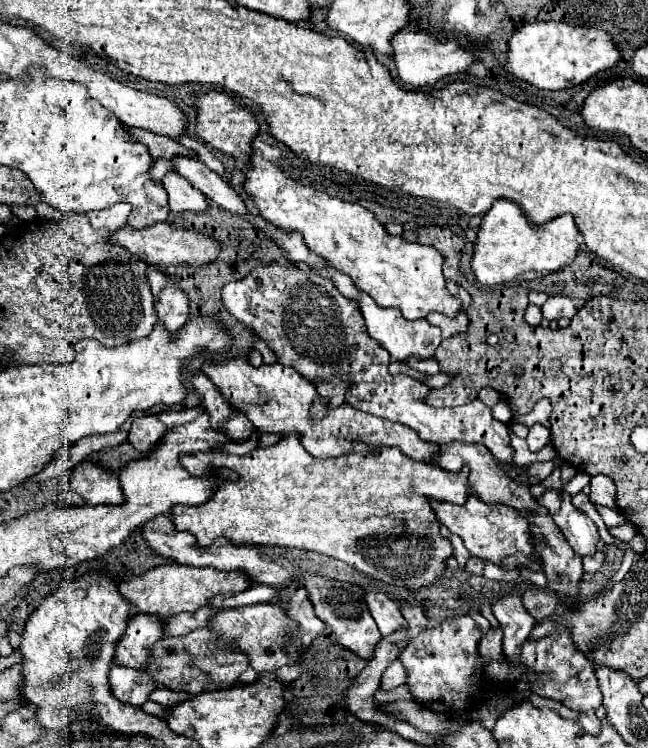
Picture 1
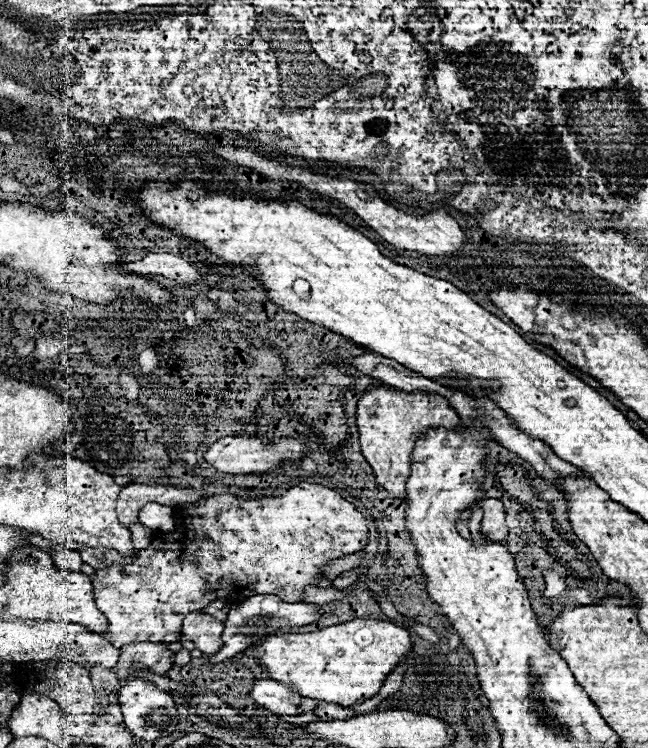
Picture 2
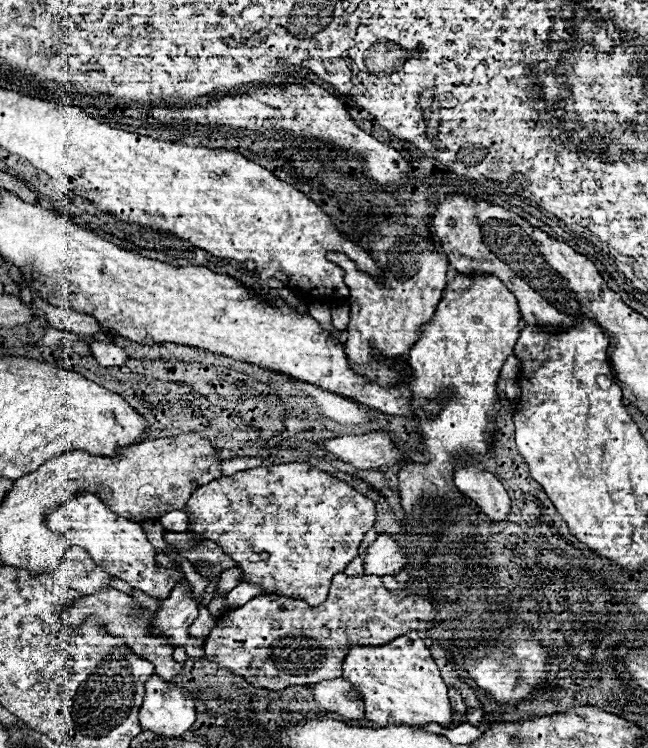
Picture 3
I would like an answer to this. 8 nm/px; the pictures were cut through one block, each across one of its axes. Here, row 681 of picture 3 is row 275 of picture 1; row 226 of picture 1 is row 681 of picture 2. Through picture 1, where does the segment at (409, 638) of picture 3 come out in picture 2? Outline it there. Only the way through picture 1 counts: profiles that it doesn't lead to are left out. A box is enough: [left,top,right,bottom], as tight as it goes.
[254,618,412,706]

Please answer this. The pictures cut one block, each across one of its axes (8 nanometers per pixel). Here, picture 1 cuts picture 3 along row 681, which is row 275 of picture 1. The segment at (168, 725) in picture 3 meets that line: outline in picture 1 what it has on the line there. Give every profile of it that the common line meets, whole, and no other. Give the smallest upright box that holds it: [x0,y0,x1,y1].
[148,270,188,332]

